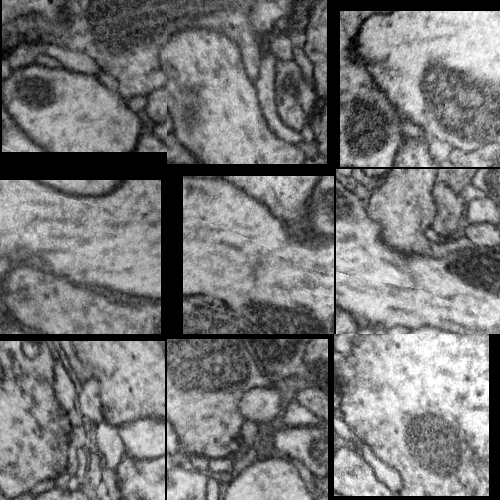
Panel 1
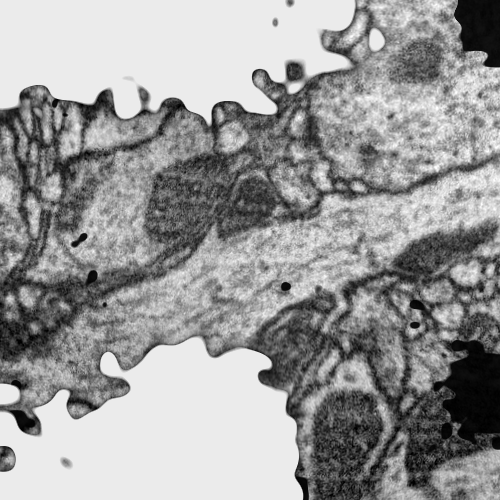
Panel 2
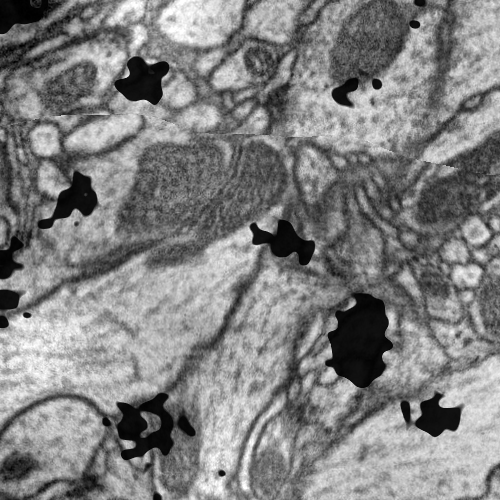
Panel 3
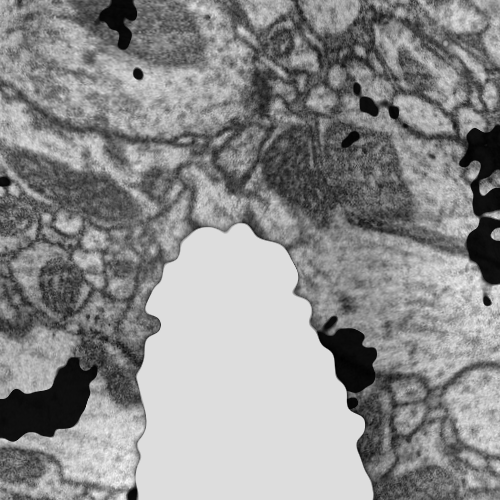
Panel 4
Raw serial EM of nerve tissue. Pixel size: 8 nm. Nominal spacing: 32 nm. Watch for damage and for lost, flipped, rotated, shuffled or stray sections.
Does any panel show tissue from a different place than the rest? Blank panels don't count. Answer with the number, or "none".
none

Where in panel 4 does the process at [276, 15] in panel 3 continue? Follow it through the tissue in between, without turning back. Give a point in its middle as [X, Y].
[260, 4]

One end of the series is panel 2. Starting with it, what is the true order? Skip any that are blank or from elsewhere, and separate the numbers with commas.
2, 1, 4, 3

